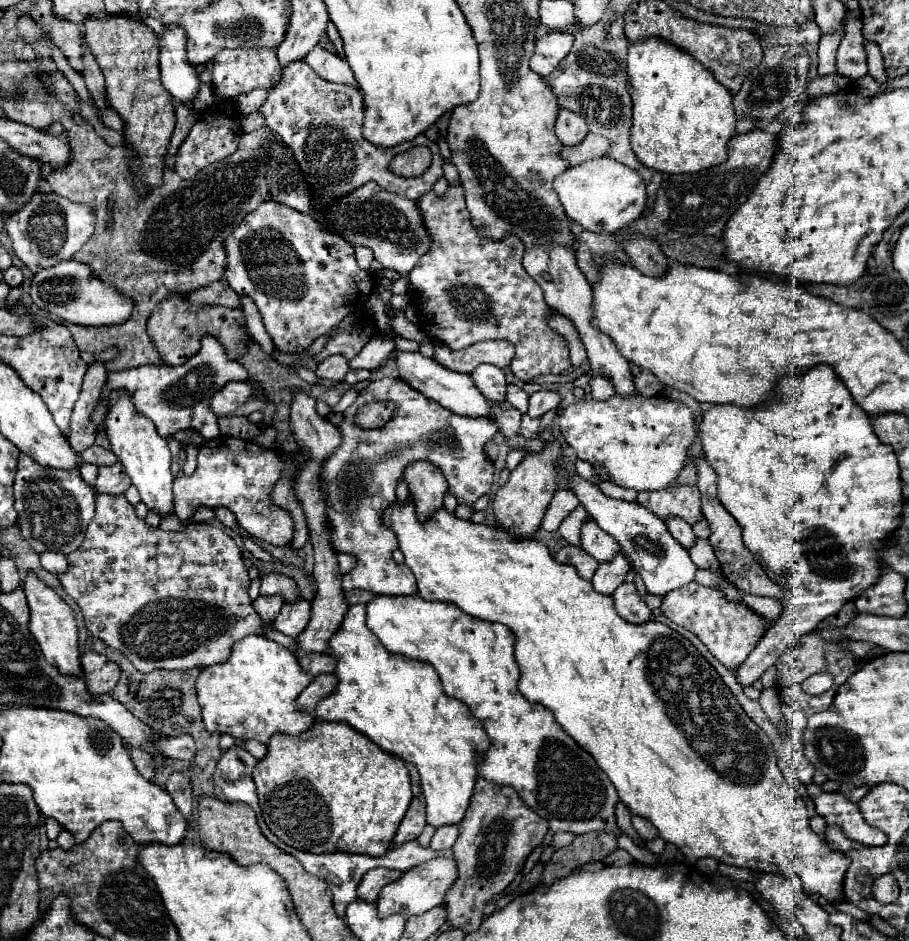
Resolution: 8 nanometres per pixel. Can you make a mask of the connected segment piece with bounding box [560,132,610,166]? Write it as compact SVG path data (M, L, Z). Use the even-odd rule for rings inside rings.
M588 132L588 136L576 144L576 146L562 146L560 156L564 156L564 160L570 162L570 166L578 166L590 158L598 158L604 156L608 152L608 140L602 136L596 136L592 132Z

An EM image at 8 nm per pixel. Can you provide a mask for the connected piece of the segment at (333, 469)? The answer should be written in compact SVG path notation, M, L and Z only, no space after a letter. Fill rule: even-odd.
M380 378L368 384L358 400L344 412L342 446L326 460L324 480L328 484L328 522L332 528L332 544L336 552L354 554L358 564L352 572L342 576L342 588L364 588L374 594L408 596L418 594L412 570L406 564L396 564L392 552L396 548L396 536L380 524L382 510L396 500L396 482L402 478L404 466L414 460L430 460L436 464L446 480L450 492L462 504L474 504L482 494L490 492L494 480L494 464L484 454L484 444L492 440L500 430L494 420L468 418L428 400L424 394L410 388L400 378ZM382 400L394 402L394 416L380 428L360 428L356 414L362 406Z

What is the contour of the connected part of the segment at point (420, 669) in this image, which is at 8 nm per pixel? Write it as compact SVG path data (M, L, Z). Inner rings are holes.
M352 604L342 620L340 630L328 640L328 654L336 658L334 676L338 680L332 694L324 696L316 706L316 716L320 720L342 720L348 722L354 730L366 734L382 750L402 756L406 762L412 762L422 778L422 794L426 800L426 822L434 828L444 824L454 824L464 818L464 812L470 804L474 790L474 748L482 752L488 748L488 736L480 722L472 720L468 706L456 698L444 694L440 678L432 664L422 660L412 660L402 654L388 652L376 636L366 626L366 606Z

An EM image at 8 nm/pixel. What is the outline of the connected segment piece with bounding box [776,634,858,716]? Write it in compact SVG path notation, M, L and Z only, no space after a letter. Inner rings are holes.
M806 634L784 656L780 656L780 660L776 664L776 668L780 672L780 678L776 682L776 690L778 690L778 694L782 696L784 702L792 704L794 708L800 708L806 716L810 716L814 712L822 712L832 704L832 698L834 698L836 690L856 672L856 662L858 660L846 648L842 648L840 644L826 642L826 640L822 640L822 638L814 636L814 634ZM818 672L828 672L834 678L834 684L832 684L832 688L828 692L818 694L818 696L810 696L810 694L806 694L802 690L802 682L806 678L810 678L812 674L818 674Z

